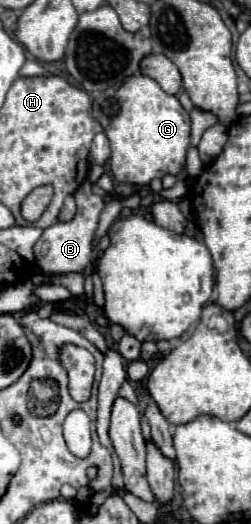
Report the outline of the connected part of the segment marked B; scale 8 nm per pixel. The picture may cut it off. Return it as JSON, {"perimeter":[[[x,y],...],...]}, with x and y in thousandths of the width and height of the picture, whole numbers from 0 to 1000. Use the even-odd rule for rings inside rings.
{"perimeter":[[[335,345],[335,353],[319,353],[319,361],[295,368],[311,403],[303,414],[271,426],[223,426],[191,437],[175,437],[159,460],[143,460],[135,468],[135,490],[143,490],[143,510],[175,521],[175,525],[255,525],[255,521],[327,521],[359,498],[367,498],[367,452],[375,441],[390,433],[390,410],[414,395],[406,376],[367,368],[367,349]]]}

